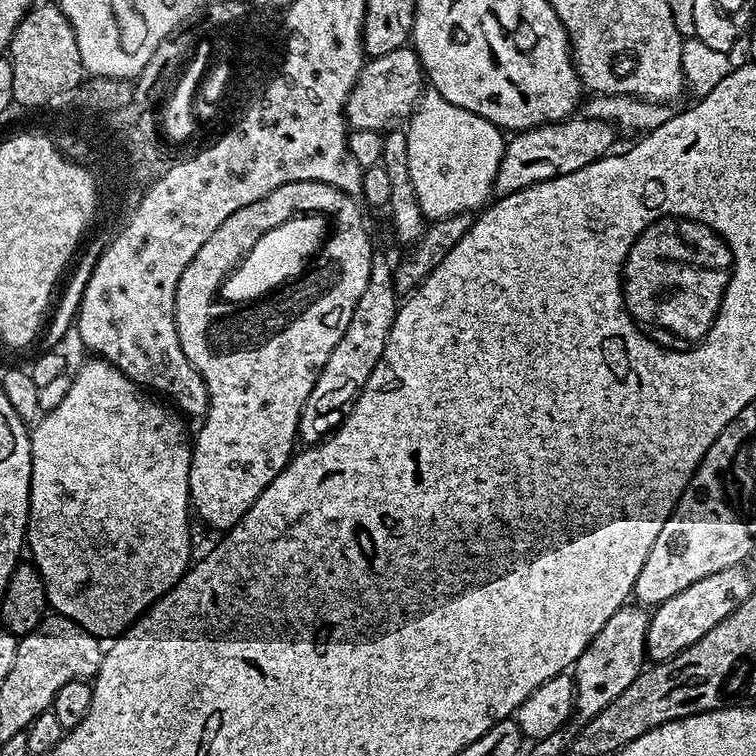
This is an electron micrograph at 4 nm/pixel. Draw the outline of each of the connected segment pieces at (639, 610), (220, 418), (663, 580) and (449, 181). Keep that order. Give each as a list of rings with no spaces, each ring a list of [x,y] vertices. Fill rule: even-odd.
[[[627,604],[607,619],[572,667],[573,717],[583,724],[610,704],[634,682],[646,662],[645,634],[650,616],[645,607]]]
[[[303,180],[302,182],[290,182],[286,186],[278,186],[266,198],[258,202],[250,202],[250,206],[242,206],[242,210],[234,210],[210,238],[194,254],[190,266],[184,268],[182,278],[178,282],[176,291],[176,329],[178,330],[178,342],[182,346],[182,354],[198,370],[198,374],[204,380],[204,386],[208,391],[208,411],[202,417],[204,425],[200,428],[200,433],[195,433],[192,444],[192,469],[188,479],[188,494],[191,507],[200,515],[200,520],[204,524],[209,524],[212,528],[217,528],[217,533],[223,534],[228,529],[233,528],[237,522],[250,510],[250,506],[274,482],[274,478],[294,455],[292,439],[295,441],[298,436],[300,426],[300,415],[304,409],[306,398],[310,398],[310,390],[314,390],[314,382],[318,374],[326,366],[334,346],[342,338],[354,310],[358,306],[358,298],[366,290],[370,282],[370,270],[372,269],[372,240],[368,237],[368,228],[364,225],[364,216],[360,213],[357,201],[353,197],[347,196],[341,188],[335,188],[333,184],[323,184],[313,180]],[[310,208],[310,212],[316,212],[318,208],[332,212],[340,226],[342,226],[342,240],[332,242],[328,248],[328,254],[336,258],[342,266],[342,280],[334,294],[328,294],[318,302],[314,308],[310,308],[296,324],[292,324],[286,332],[274,332],[272,342],[268,344],[258,344],[250,352],[238,352],[234,360],[208,360],[206,358],[206,348],[204,348],[204,326],[208,320],[208,300],[212,294],[212,280],[220,280],[220,276],[232,266],[232,262],[260,236],[260,232],[270,232],[270,226],[284,220],[288,214],[296,210]]]
[[[697,472],[690,478],[672,517],[666,526],[662,526],[662,530],[658,530],[658,538],[654,538],[654,546],[650,546],[650,554],[646,554],[646,562],[632,587],[632,596],[641,605],[657,606],[666,598],[686,590],[686,586],[694,586],[698,578],[706,578],[706,574],[718,574],[718,570],[726,570],[747,561],[754,542],[735,520],[721,516],[724,508],[720,508],[721,500],[716,500],[720,486],[721,480],[717,479],[714,490],[708,490],[708,484],[702,480],[698,482]]]
[[[428,90],[421,95],[406,121],[406,135],[410,182],[414,184],[414,194],[425,221],[444,220],[460,212],[472,212],[485,203],[483,200],[488,194],[493,193],[506,136],[486,118],[462,110],[462,106],[446,102],[442,94]]]

